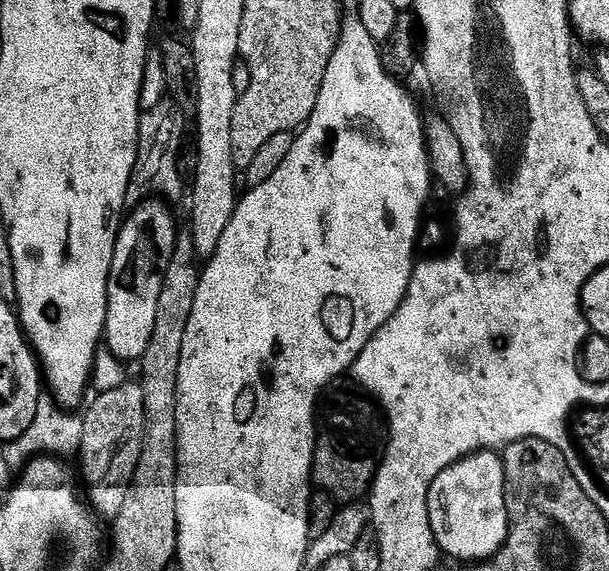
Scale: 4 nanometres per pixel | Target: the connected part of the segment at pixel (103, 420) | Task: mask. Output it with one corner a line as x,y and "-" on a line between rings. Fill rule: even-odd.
137,381
126,382
106,390
90,407
82,418
84,440
80,451
82,458
82,478
90,489
88,502
103,519
118,517
124,508
132,480
136,476
136,464
140,464
142,437
146,423
144,392

